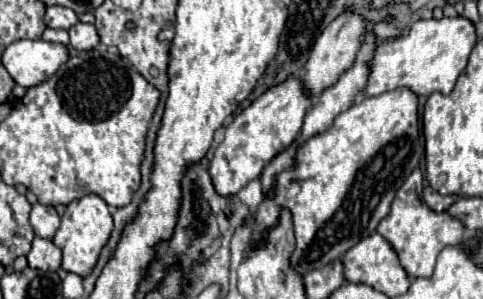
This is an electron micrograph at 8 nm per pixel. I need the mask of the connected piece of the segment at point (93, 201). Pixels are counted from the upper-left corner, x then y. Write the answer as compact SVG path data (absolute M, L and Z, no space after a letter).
M85 195L77 201L71 201L61 217L61 227L57 229L53 237L53 243L63 251L61 267L69 273L87 277L93 271L99 259L99 253L105 247L111 231L113 231L113 219L111 219L107 203L99 195Z

